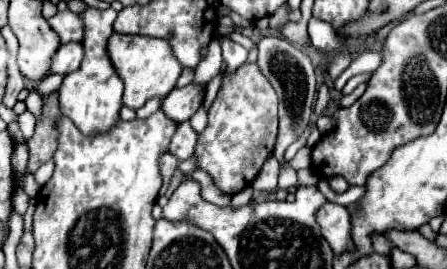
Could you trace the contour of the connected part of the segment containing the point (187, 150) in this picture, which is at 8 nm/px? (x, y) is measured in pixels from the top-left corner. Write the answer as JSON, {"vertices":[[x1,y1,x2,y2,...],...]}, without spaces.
{"vertices":[[183,122,183,124,177,126,175,136,171,138,169,152,175,154,179,160,187,160,189,156,193,156,197,140,199,140,199,134,191,128,189,122]]}

